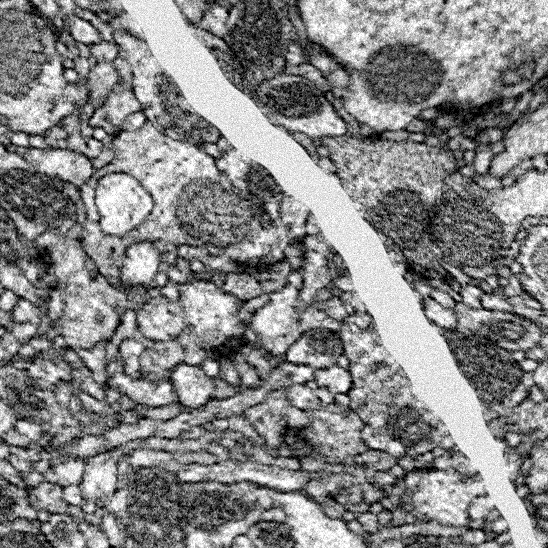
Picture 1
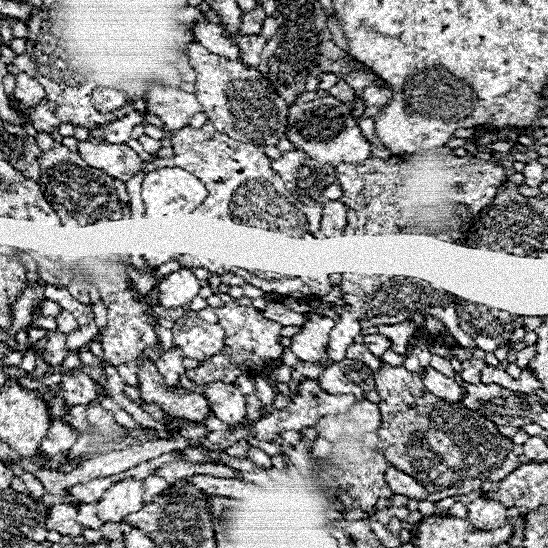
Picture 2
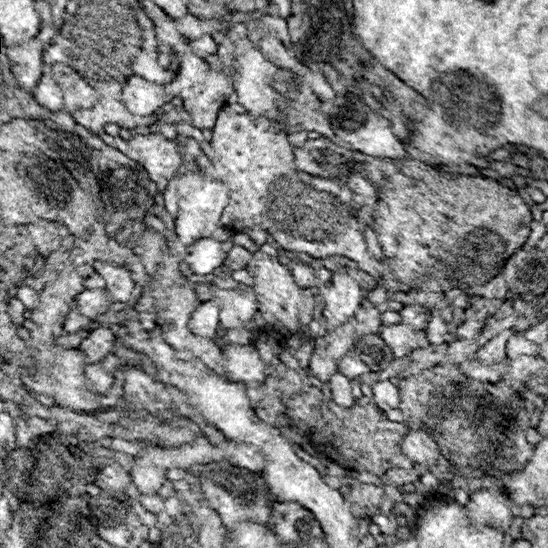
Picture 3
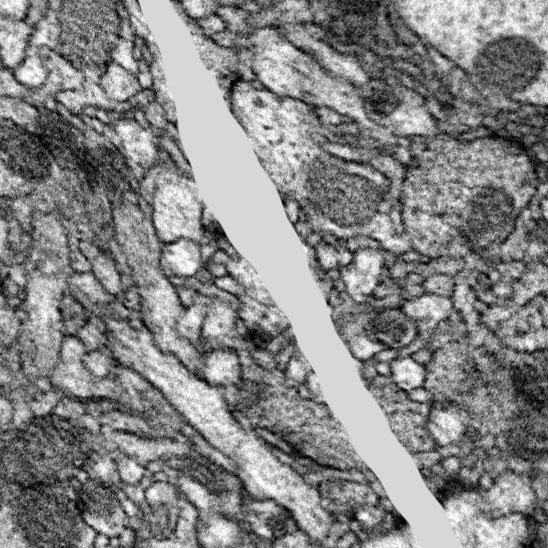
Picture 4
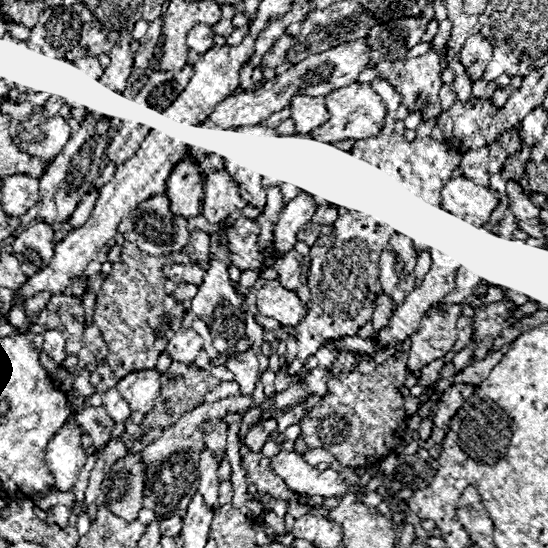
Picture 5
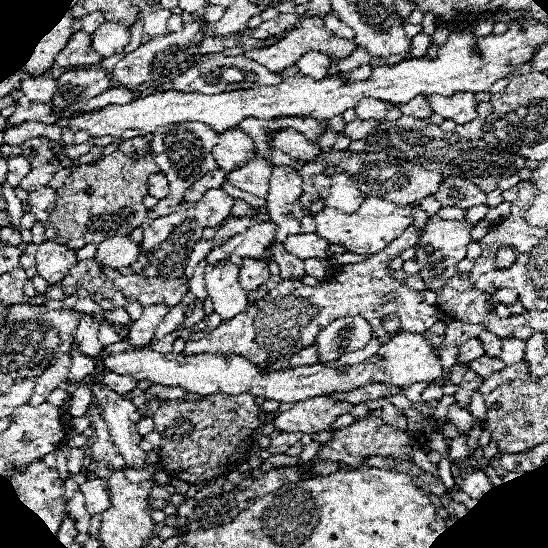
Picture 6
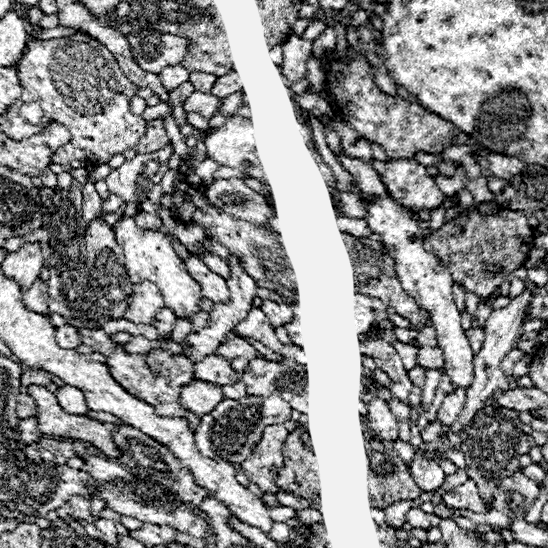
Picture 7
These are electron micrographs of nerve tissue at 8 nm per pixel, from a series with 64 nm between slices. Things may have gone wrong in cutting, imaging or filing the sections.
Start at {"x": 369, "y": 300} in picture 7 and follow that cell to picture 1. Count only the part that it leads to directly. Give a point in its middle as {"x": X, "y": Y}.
{"x": 277, "y": 325}

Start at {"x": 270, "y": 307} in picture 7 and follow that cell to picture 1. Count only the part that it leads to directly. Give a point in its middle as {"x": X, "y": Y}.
{"x": 245, "y": 287}

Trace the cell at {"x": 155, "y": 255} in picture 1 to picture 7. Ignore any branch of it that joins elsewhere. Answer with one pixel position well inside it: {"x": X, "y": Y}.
{"x": 148, "y": 299}

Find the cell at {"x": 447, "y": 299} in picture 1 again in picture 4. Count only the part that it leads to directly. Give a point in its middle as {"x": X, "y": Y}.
{"x": 503, "y": 290}

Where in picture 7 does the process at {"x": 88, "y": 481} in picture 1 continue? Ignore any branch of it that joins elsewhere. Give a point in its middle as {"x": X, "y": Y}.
{"x": 109, "y": 533}

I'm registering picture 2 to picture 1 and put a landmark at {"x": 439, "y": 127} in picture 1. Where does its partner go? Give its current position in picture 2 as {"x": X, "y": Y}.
{"x": 482, "y": 143}

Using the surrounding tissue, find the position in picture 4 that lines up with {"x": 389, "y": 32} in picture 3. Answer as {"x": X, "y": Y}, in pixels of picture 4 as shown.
{"x": 432, "y": 9}

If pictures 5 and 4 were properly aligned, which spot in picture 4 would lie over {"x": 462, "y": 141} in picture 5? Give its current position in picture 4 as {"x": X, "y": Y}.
{"x": 223, "y": 76}

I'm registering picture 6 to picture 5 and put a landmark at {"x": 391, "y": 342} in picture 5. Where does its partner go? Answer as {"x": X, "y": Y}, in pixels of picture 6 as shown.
{"x": 284, "y": 390}

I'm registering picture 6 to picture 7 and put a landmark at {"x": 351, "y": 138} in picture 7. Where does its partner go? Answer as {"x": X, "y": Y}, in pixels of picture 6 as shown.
{"x": 371, "y": 408}

